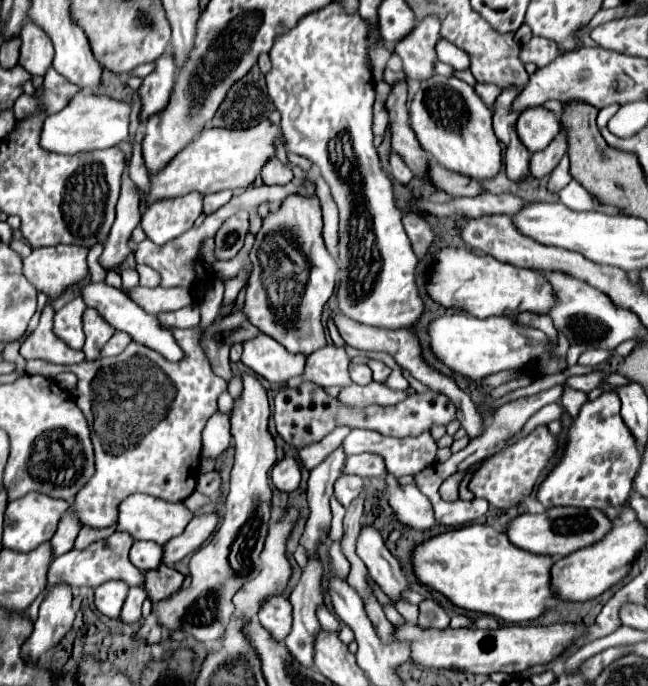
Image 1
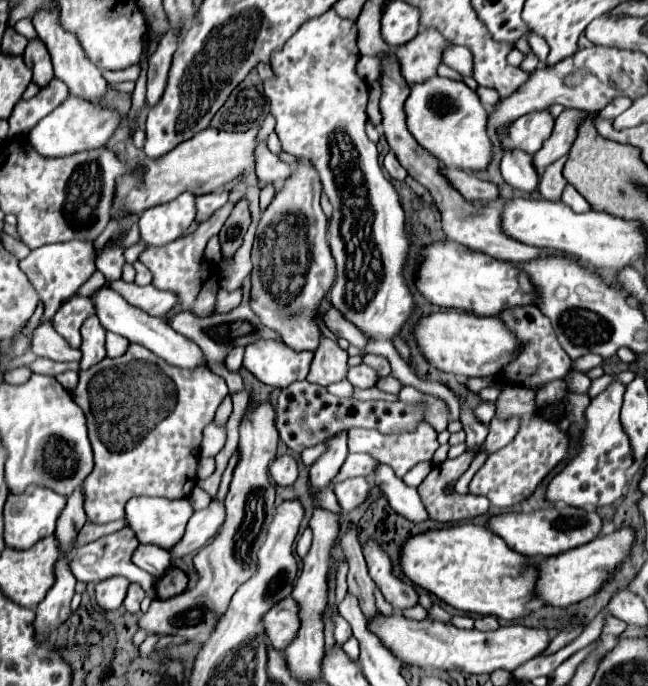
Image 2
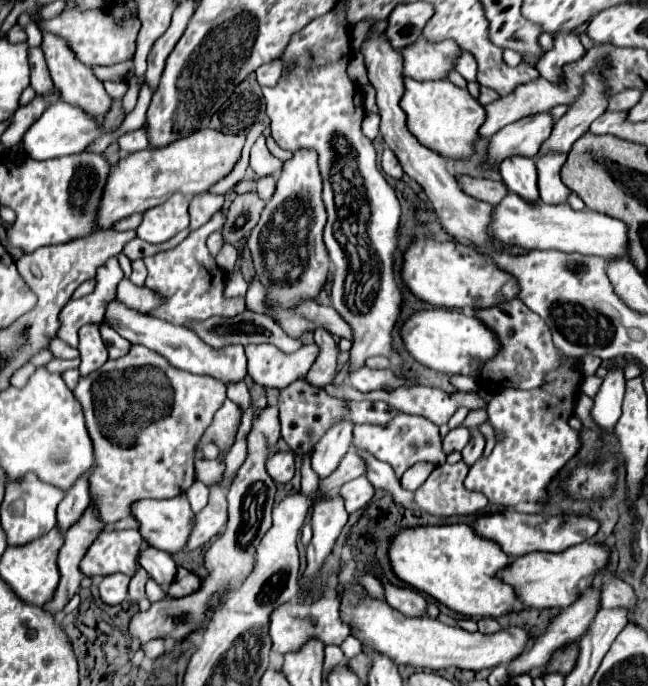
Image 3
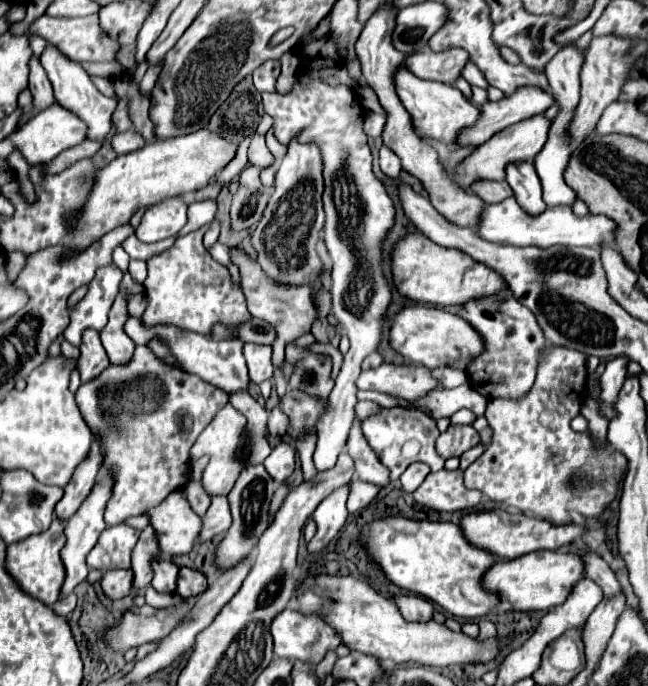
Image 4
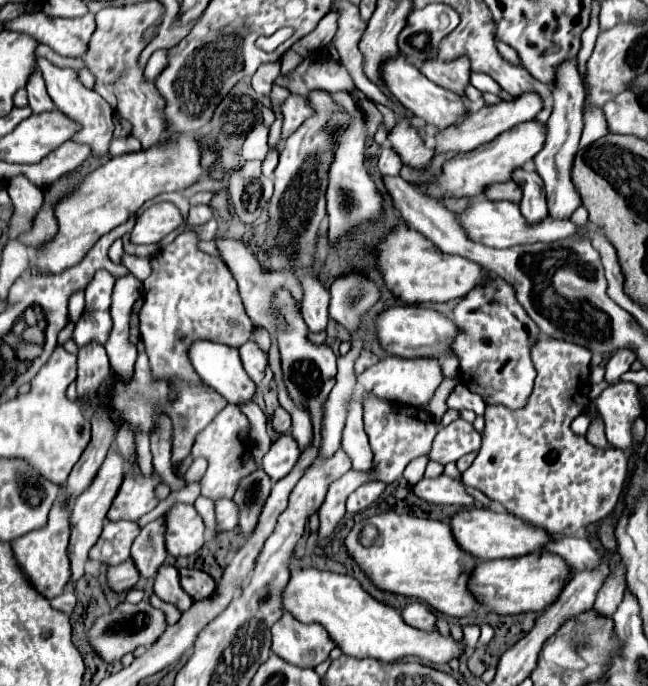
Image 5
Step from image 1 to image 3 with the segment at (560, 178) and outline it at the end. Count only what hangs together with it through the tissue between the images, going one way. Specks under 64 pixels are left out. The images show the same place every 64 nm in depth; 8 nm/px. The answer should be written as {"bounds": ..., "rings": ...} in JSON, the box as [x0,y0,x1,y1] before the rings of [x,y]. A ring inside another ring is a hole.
{"bounds":[536,152,572,204],"rings":[[[548,152],[538,158],[536,168],[538,168],[538,188],[540,188],[540,198],[542,202],[548,204],[560,204],[566,202],[572,190],[564,186],[560,180],[560,168],[566,162],[566,154],[562,152]]]}

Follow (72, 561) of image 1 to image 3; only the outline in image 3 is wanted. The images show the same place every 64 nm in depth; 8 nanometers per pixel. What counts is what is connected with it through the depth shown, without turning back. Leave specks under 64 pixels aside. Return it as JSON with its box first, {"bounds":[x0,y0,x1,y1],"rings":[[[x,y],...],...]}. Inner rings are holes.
{"bounds":[80,530,168,602],"rings":[[[104,530],[88,548],[80,568],[84,576],[108,576],[110,572],[134,574],[142,536],[138,530]],[[148,580],[146,582],[146,596],[150,598],[150,602],[160,602],[160,600],[166,600],[168,594],[158,584],[154,584],[154,580]]]}

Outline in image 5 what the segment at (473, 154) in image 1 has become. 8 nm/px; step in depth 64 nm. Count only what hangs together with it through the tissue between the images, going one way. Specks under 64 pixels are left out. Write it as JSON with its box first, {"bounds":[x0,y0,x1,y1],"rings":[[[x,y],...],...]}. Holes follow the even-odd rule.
{"bounds":[380,54,466,130],"rings":[[[402,54],[394,56],[394,60],[388,58],[386,64],[382,64],[380,76],[382,76],[384,86],[392,92],[392,96],[396,100],[400,100],[414,116],[422,118],[426,124],[436,126],[438,130],[466,118],[466,102],[464,102],[464,98],[458,98],[458,94],[454,94],[450,90],[444,90],[442,86],[436,86],[414,64],[410,64]]]}

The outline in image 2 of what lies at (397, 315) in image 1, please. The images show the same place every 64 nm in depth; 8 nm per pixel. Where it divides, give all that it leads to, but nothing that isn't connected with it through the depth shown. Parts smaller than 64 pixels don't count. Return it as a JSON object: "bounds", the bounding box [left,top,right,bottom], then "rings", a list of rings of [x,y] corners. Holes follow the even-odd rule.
{"bounds":[264,10,459,420],"rings":[[[330,10],[302,24],[282,50],[274,52],[270,64],[276,78],[264,82],[270,114],[276,118],[274,132],[284,152],[314,164],[332,204],[328,242],[336,260],[336,280],[330,288],[330,302],[368,338],[362,354],[384,352],[396,380],[448,400],[452,420],[459,420],[459,399],[442,384],[418,380],[392,344],[392,338],[400,332],[414,306],[414,298],[402,276],[408,240],[398,194],[378,164],[376,144],[364,132],[368,86],[356,74],[356,36],[356,22],[340,18]]]}

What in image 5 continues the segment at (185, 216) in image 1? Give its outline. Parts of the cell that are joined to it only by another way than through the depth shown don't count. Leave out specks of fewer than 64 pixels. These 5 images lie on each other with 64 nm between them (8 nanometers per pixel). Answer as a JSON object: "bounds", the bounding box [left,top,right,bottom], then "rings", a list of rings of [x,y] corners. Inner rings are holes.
{"bounds":[130,202,182,244],"rings":[[[172,202],[154,204],[136,218],[136,226],[130,232],[130,242],[132,244],[156,244],[166,234],[176,230],[180,224],[182,224],[182,214]]]}

